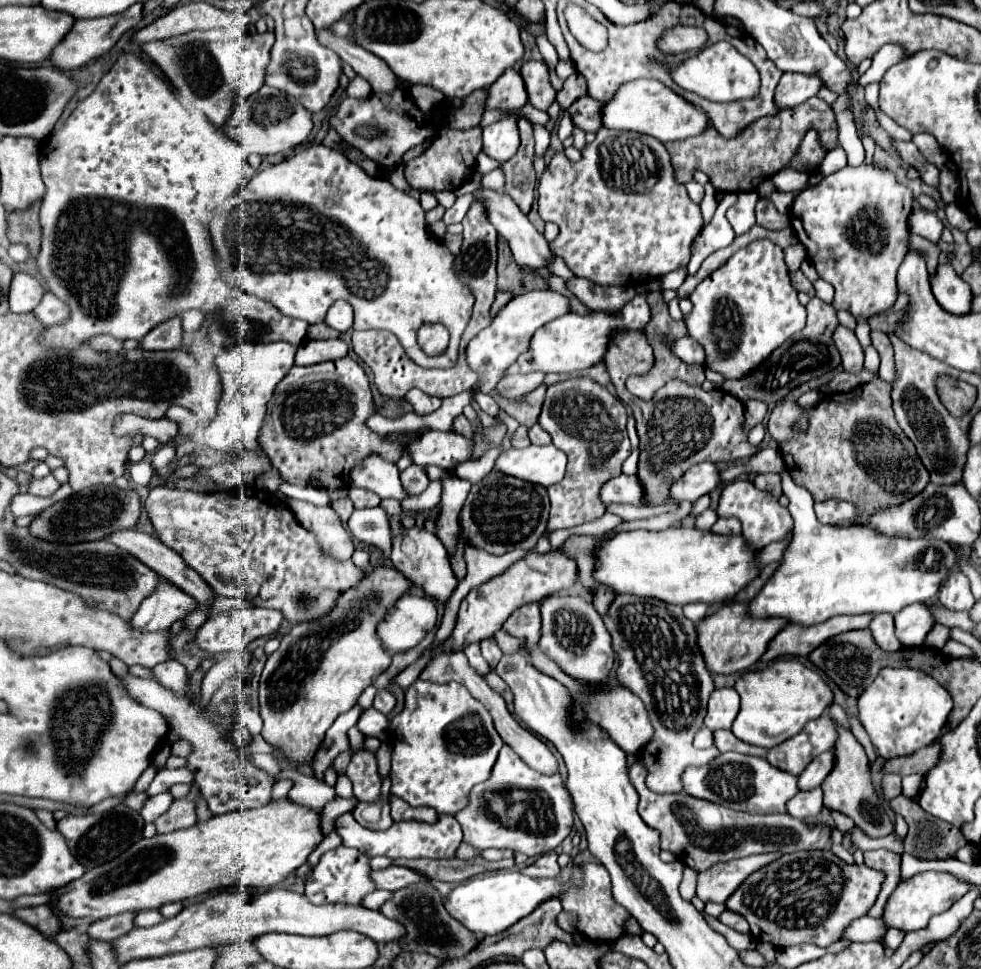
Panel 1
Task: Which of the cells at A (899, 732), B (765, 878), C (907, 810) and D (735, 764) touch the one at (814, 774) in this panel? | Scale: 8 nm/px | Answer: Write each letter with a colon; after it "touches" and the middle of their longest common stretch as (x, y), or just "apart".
A: apart
B: apart
C: apart
D: touches (797, 784)

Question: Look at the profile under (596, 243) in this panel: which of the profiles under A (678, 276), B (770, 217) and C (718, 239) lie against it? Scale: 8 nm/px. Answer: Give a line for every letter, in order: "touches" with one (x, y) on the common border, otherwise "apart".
A: touches (674, 269)
B: apart
C: touches (691, 245)

